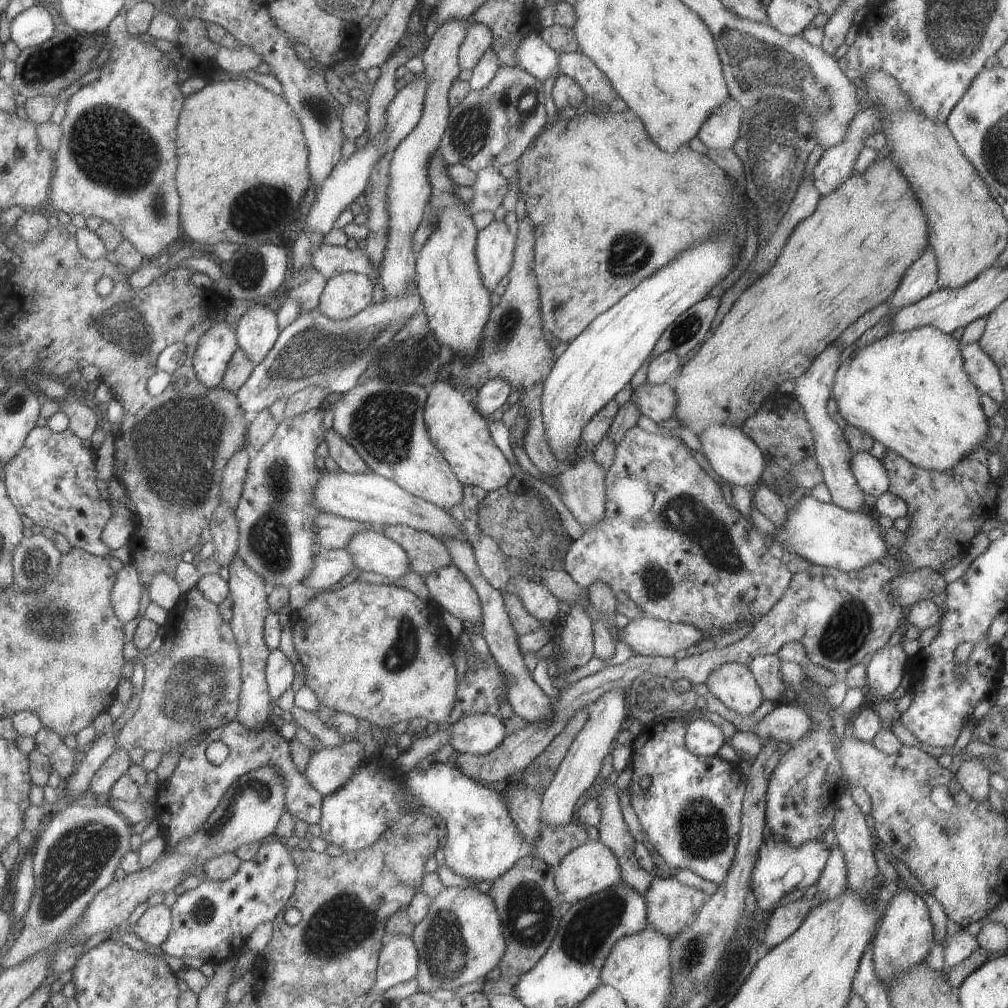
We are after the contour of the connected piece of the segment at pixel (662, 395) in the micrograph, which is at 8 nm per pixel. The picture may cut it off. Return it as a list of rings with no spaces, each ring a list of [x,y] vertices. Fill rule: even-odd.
[[[646,381],[634,389],[631,399],[636,402],[642,415],[656,423],[674,417],[676,392],[668,383],[655,385]]]

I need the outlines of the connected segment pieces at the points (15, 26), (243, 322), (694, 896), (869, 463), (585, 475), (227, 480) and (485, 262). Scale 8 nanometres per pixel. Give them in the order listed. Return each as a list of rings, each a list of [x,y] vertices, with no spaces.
[[[42,4],[24,10],[11,22],[11,39],[20,50],[41,45],[57,31],[54,18]]]
[[[255,301],[254,304],[246,310],[246,314],[238,320],[236,326],[238,346],[246,352],[255,365],[260,364],[260,362],[266,358],[266,354],[270,352],[270,348],[274,346],[278,338],[280,330],[278,329],[276,320],[277,314],[274,311],[268,306]]]
[[[654,876],[650,888],[644,892],[646,908],[648,911],[649,926],[658,932],[673,939],[681,930],[694,919],[693,914],[704,906],[710,896],[704,894],[697,884],[680,882],[676,877],[660,878]]]
[[[853,452],[852,474],[865,494],[879,497],[889,490],[888,471],[883,461],[870,452]]]
[[[588,454],[560,472],[560,496],[583,529],[598,524],[606,514],[605,472]]]
[[[244,444],[238,452],[234,452],[232,458],[228,460],[226,468],[223,468],[222,498],[221,502],[230,502],[232,506],[240,500],[241,492],[244,488],[244,481],[248,472],[248,464],[252,453],[247,444]]]
[[[492,221],[478,231],[475,246],[478,268],[482,282],[491,293],[510,272],[516,239],[517,236],[510,233],[505,221]]]

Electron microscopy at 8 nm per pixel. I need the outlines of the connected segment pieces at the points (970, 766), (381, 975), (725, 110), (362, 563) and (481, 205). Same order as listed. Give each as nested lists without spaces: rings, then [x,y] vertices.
[[[965,760],[957,771],[957,779],[960,786],[974,798],[974,800],[986,800],[990,792],[988,779],[991,776],[986,764],[980,764],[980,760]]]
[[[392,934],[387,937],[379,954],[377,979],[368,994],[368,1004],[380,1000],[389,988],[400,982],[417,978],[419,956],[415,942],[410,936]]]
[[[730,98],[728,103],[716,108],[710,118],[700,126],[697,137],[707,148],[714,150],[732,149],[740,136],[740,116],[742,106],[738,100]]]
[[[364,530],[350,538],[346,552],[354,558],[354,564],[366,572],[380,574],[390,582],[398,582],[411,570],[404,549],[382,531]]]
[[[481,168],[477,172],[474,200],[466,202],[466,208],[474,215],[482,210],[495,213],[502,206],[502,200],[508,192],[509,182],[500,174],[499,168]]]

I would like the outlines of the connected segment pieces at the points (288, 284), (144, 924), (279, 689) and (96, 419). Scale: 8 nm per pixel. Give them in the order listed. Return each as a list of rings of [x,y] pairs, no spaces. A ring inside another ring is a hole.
[[[314,268],[308,270],[291,270],[284,283],[287,298],[293,298],[301,305],[301,311],[310,312],[319,306],[320,296],[327,280]]]
[[[165,903],[150,906],[133,925],[133,931],[142,941],[161,946],[172,930],[171,907]]]
[[[283,650],[270,651],[266,665],[267,683],[272,700],[278,700],[294,682],[294,664]]]
[[[69,395],[67,402],[62,403],[61,410],[70,420],[69,428],[81,439],[90,438],[94,434],[102,417],[97,409],[92,409],[87,403],[76,400],[72,395]]]

